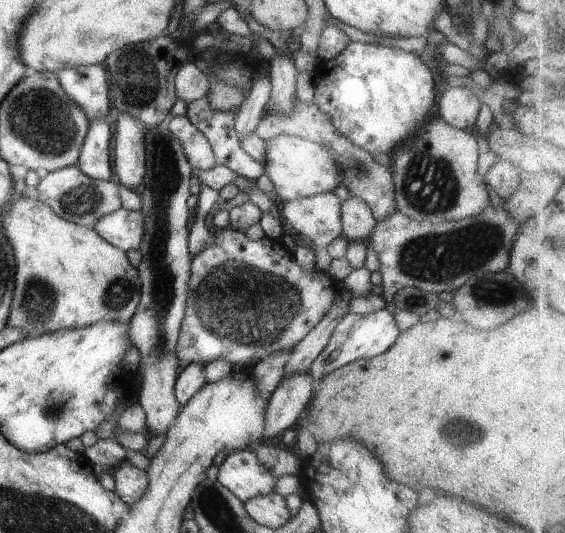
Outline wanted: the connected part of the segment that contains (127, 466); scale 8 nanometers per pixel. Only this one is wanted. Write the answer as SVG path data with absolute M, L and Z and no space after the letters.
M124 460L118 468L111 472L116 483L116 494L125 503L133 505L145 495L149 483L145 470L136 468L136 465Z

